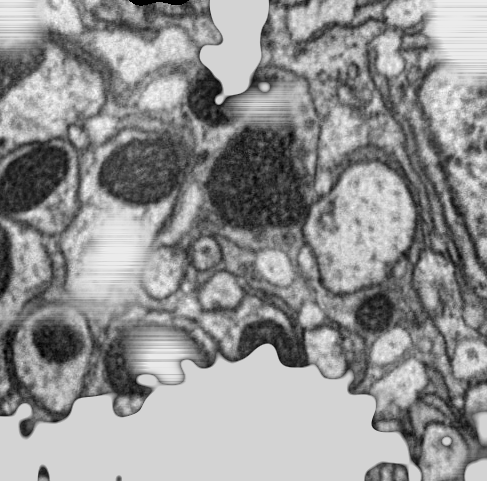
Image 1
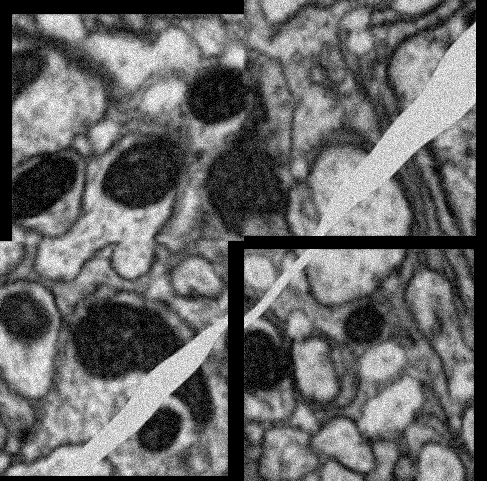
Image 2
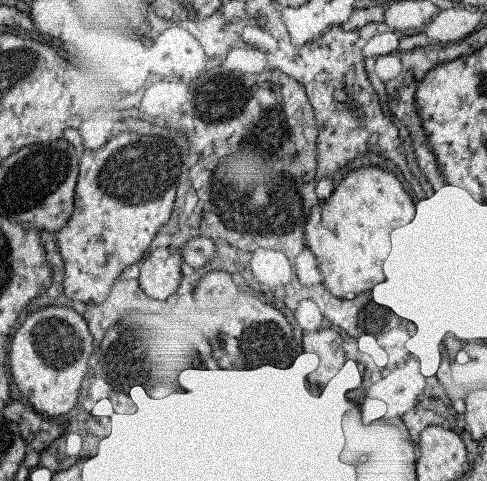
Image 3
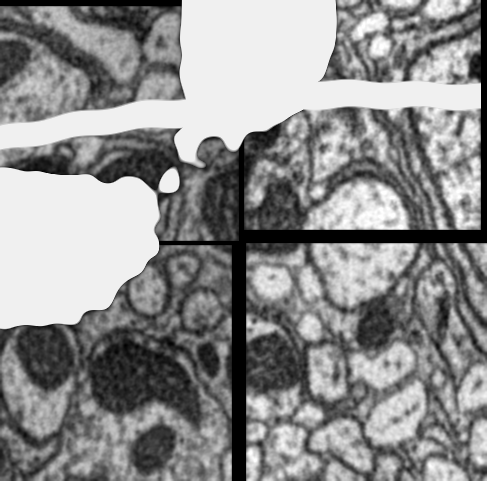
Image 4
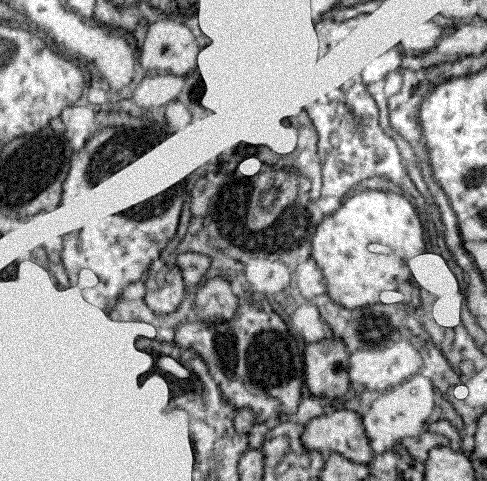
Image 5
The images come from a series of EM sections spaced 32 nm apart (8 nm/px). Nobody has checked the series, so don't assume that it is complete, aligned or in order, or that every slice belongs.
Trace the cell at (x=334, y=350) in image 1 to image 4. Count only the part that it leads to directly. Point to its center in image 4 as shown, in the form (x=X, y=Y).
(x=326, y=364)

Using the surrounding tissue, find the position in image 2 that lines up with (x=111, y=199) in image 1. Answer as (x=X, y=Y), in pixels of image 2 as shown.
(x=114, y=203)

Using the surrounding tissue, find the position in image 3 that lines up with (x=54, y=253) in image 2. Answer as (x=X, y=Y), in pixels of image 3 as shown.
(x=82, y=272)

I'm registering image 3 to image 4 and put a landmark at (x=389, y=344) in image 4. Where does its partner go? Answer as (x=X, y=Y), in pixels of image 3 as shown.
(x=386, y=332)

